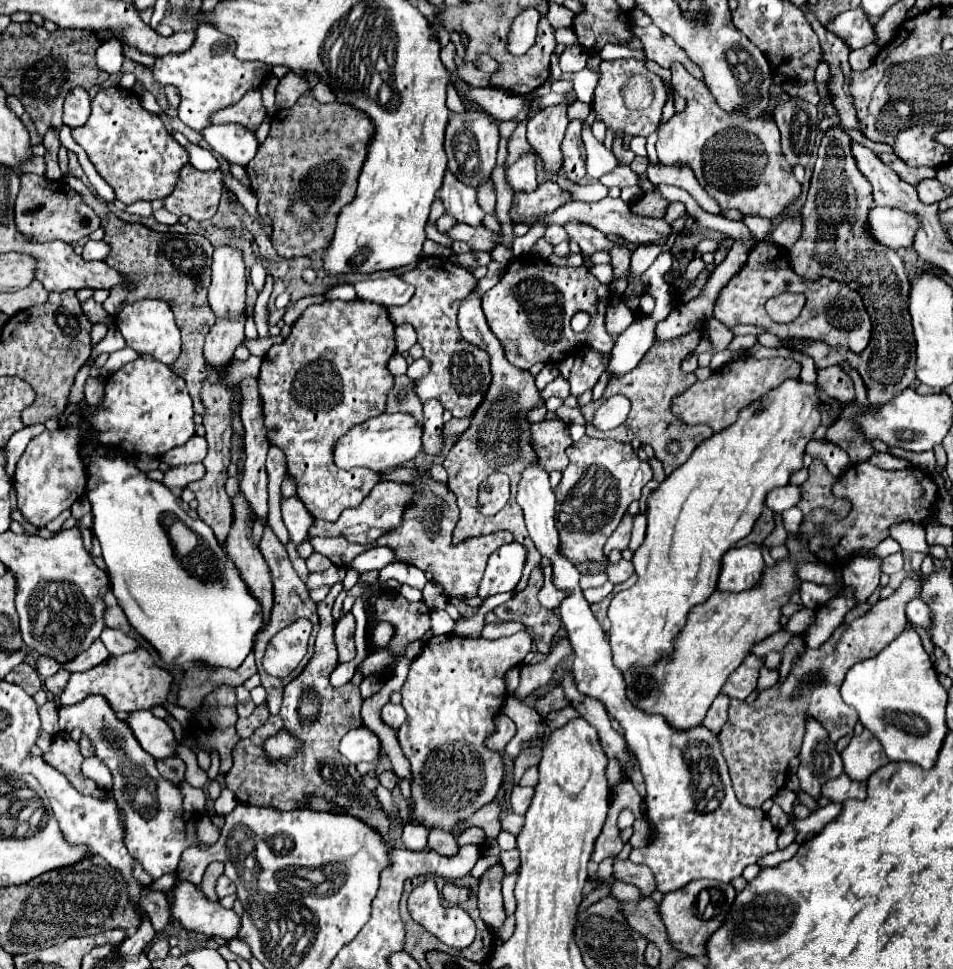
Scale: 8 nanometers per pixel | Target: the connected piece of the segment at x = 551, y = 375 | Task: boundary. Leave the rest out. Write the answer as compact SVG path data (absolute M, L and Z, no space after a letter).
M545 365L545 367L541 369L541 373L535 377L535 381L537 381L537 389L543 391L543 389L547 387L547 383L553 381L557 375L559 375L559 369L557 369L555 365Z

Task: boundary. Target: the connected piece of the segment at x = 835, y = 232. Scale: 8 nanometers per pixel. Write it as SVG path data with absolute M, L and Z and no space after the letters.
M841 129L825 133L807 201L803 205L803 233L799 241L789 249L789 263L803 281L817 281L817 277L829 277L845 283L861 293L863 305L873 317L873 333L863 353L849 353L849 349L833 349L831 345L817 341L793 339L795 349L815 359L817 367L829 367L849 363L861 375L867 387L867 399L873 407L879 407L899 395L903 389L915 383L915 341L909 321L909 271L903 259L893 251L867 235L865 221L873 205L873 193L869 181L861 175L851 155L851 139Z

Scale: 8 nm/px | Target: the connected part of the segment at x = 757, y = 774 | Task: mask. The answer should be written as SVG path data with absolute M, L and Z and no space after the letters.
M913 573L907 577L901 587L883 601L877 601L863 617L841 625L837 643L835 633L823 649L807 649L805 655L793 661L793 667L785 681L761 691L757 699L749 705L745 701L729 703L729 719L719 731L719 741L723 749L723 757L729 765L729 775L733 781L733 791L741 805L761 807L767 799L771 799L779 789L783 789L787 781L787 767L793 757L799 755L801 741L805 735L805 719L807 715L825 725L829 731L829 739L835 743L837 739L851 735L857 723L857 711L841 699L841 683L845 679L847 669L851 669L857 661L869 659L885 649L899 633L907 627L905 605L909 599L919 597L923 585L923 577Z

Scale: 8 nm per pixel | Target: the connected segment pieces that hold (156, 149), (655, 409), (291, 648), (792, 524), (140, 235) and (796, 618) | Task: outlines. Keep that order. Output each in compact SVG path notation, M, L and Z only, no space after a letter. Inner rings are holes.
M109 87L109 89L101 89L95 99L91 101L91 115L89 121L83 127L73 129L73 139L87 151L89 161L95 165L97 173L113 187L115 197L119 201L123 201L125 205L135 203L135 201L155 201L155 199L163 199L167 197L175 185L177 185L177 177L179 171L183 169L183 165L189 163L189 155L187 151L167 133L163 121L159 119L159 115L145 111L139 105L139 97L133 91L121 89L121 87Z
M699 325L697 329L693 329L693 333L687 333L679 339L673 339L673 341L665 341L665 343L659 343L659 345L653 345L653 349L649 349L649 353L639 361L639 365L625 373L623 375L613 375L611 377L611 383L607 385L605 393L601 399L597 401L591 401L589 405L585 405L581 409L583 417L585 417L585 427L587 427L587 435L589 437L597 437L597 439L619 439L619 441L633 441L635 437L639 437L641 443L647 443L655 449L655 455L657 459L663 463L665 467L665 475L671 475L673 469L681 467L693 453L693 449L709 439L713 435L713 429L707 425L697 425L694 427L703 427L702 431L695 429L689 431L689 425L685 425L683 421L677 421L677 417L673 417L671 413L671 401L673 397L677 397L677 393L683 393L689 385L693 385L697 381L695 373L683 373L681 371L681 361L695 351L695 347L699 345L703 337L703 327ZM615 393L621 393L625 397L631 399L631 413L627 417L625 423L621 423L617 429L613 431L597 431L593 425L591 425L591 419L593 419L593 411L611 395ZM671 441L677 441L679 443L679 451L677 453L669 453L667 445Z
M299 619L293 625L279 631L277 637L267 645L263 667L273 677L287 677L307 653L309 639L309 621Z
M791 507L791 509L783 511L781 517L783 517L783 527L785 527L785 531L791 533L791 535L797 535L797 533L799 533L799 527L801 527L801 519L803 519L801 509Z
M107 211L101 219L105 229L103 241L111 247L105 263L125 275L129 281L137 283L135 291L125 291L123 287L113 287L109 299L103 303L109 315L117 315L125 305L141 299L163 299L175 313L177 325L183 335L181 355L171 367L179 377L187 381L187 389L196 413L204 413L205 407L199 399L199 381L207 375L203 359L203 341L209 329L215 325L215 315L207 305L207 289L211 285L211 255L213 247L203 235L179 235L179 233L157 233L139 223L125 223Z
M801 609L801 611L793 613L793 615L789 617L789 621L787 621L781 629L783 629L783 631L789 631L789 633L803 633L803 631L813 623L813 619L815 619L815 611L811 611L811 609Z

